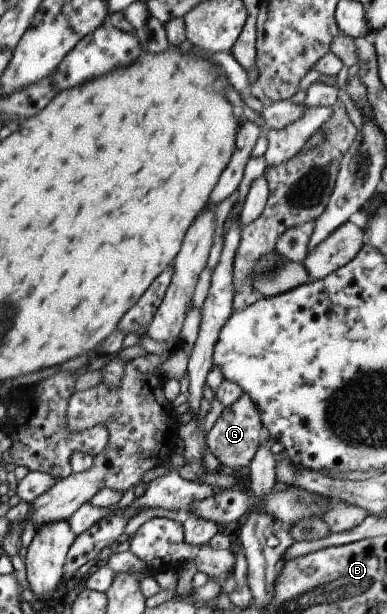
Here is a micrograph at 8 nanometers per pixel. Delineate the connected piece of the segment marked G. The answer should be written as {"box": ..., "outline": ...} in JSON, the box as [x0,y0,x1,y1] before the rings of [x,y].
{"box":[206,393,262,469],"outline":[[[243,393],[233,405],[225,407],[212,429],[206,433],[208,435],[206,444],[219,459],[220,468],[227,466],[233,469],[243,469],[243,467],[249,467],[249,463],[255,457],[262,431],[261,413],[257,405],[249,399],[249,395]]]}

